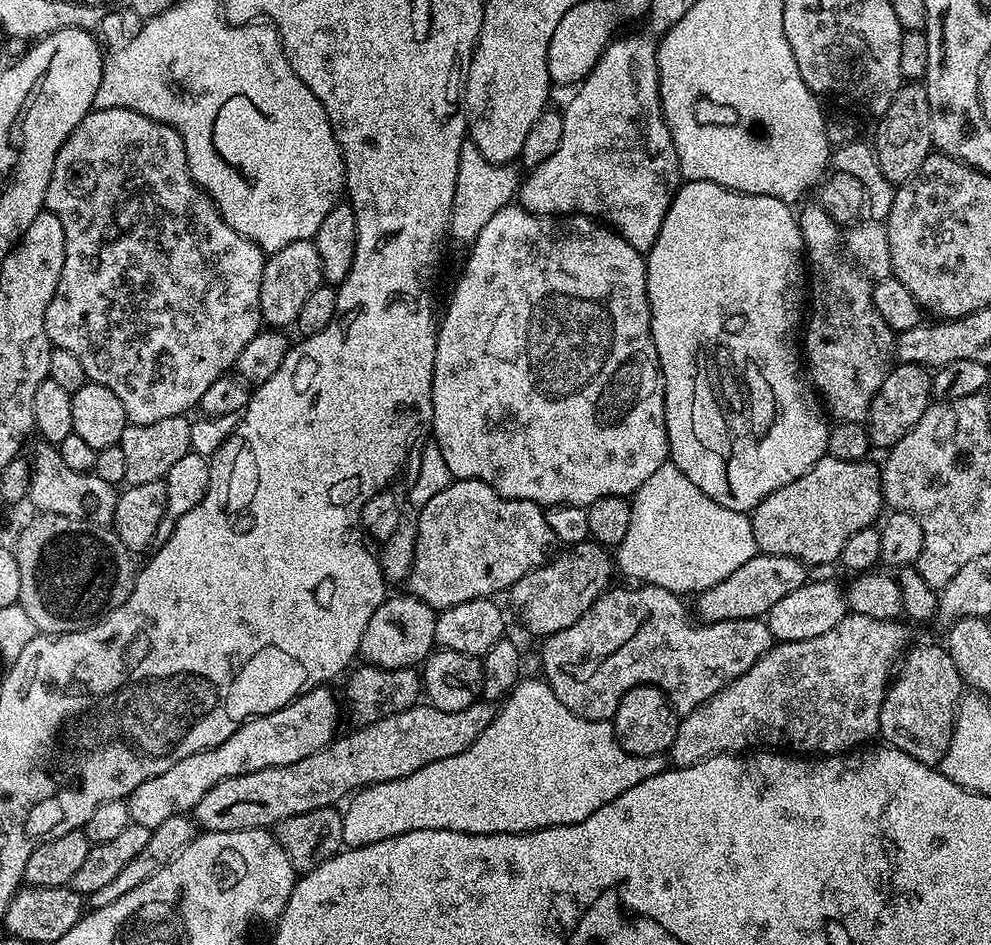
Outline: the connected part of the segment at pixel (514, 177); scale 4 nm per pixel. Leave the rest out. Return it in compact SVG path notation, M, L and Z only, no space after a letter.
M472 143L464 144L459 154L458 178L455 179L451 208L449 233L452 238L465 244L471 243L494 214L515 199L520 185L520 174L517 174L515 168L517 167L512 164L490 164Z

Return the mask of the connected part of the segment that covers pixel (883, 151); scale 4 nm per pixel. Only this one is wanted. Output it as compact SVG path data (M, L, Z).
M916 82L905 83L882 114L882 120L884 124L877 126L874 139L878 166L882 166L882 174L886 174L893 186L899 186L914 178L914 174L918 174L918 166L922 166L934 151L927 87Z

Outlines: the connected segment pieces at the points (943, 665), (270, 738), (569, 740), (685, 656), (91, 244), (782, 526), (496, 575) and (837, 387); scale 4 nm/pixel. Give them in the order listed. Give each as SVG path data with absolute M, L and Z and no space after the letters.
M920 644L910 652L903 657L904 669L900 677L889 683L888 692L884 695L879 735L884 736L885 745L910 754L910 758L918 762L936 766L946 754L952 727L956 725L956 709L962 699L962 681L947 647Z
M321 686L303 692L286 706L248 720L238 731L230 734L226 742L213 748L203 748L182 758L182 762L174 762L174 766L158 774L158 778L146 778L142 786L135 788L126 798L132 823L157 828L166 822L166 818L191 813L202 794L226 778L293 764L322 750L336 739L340 712L342 716L341 701L337 693L335 696L328 688L331 687Z
M524 678L499 705L494 722L490 722L490 726L486 726L486 730L482 730L482 734L478 734L476 741L466 750L462 750L462 754L454 754L454 758L442 758L438 762L430 762L426 766L422 766L422 770L414 770L414 774L409 776L391 780L385 784L369 784L368 787L359 789L347 801L347 804L349 803L348 809L343 809L342 838L348 848L361 848L362 846L370 846L374 842L382 842L386 838L401 836L410 830L450 830L466 834L506 834L507 832L523 834L537 832L543 828L557 828L563 824L577 824L590 818L590 814L594 814L594 810L606 806L606 802L618 798L618 794L626 794L626 790L630 790L630 786L638 786L638 782L646 782L646 778L654 778L660 772L665 771L666 760L664 764L662 757L652 755L635 756L630 754L617 742L616 729L609 721L587 720L570 710L566 710L566 706L562 706L562 702L558 702L558 698L552 687L548 685L547 680Z
M664 598L657 608L645 614L642 627L646 629L646 646L660 648L660 670L650 670L650 674L638 674L638 684L654 684L668 697L668 703L677 713L692 712L699 704L704 704L711 696L718 694L730 682L734 682L758 658L762 658L774 641L767 623L763 619L727 620L705 624L687 624L684 616Z
M98 108L84 115L82 122L78 122L54 158L54 170L50 174L44 202L47 211L55 214L58 222L62 222L62 230L66 234L62 274L58 278L54 298L50 298L50 306L46 306L48 339L55 347L70 350L70 354L82 362L82 370L86 370L91 383L106 386L118 394L118 402L122 402L129 424L149 424L162 418L191 413L191 408L195 409L199 405L202 394L206 394L209 386L218 382L218 378L235 365L246 342L262 331L260 291L266 253L254 241L238 234L238 230L228 225L216 209L216 203L203 188L196 185L188 169L186 150L178 130L154 118L146 118L134 110Z
M825 455L813 468L806 470L802 478L774 490L774 494L766 497L750 513L757 549L766 556L789 556L809 566L835 565L842 554L842 546L850 542L850 536L863 528L873 527L880 508L885 507L881 469L868 463L867 459L839 460Z
M453 479L452 483L446 486L441 493L434 495L434 498L430 499L430 502L426 502L424 507L419 509L416 518L416 549L414 550L412 569L406 581L407 591L424 602L426 606L430 606L435 610L458 606L462 602L470 602L471 600L492 598L497 595L495 592L507 593L511 589L512 584L518 582L518 578L522 578L522 574L526 574L531 568L540 567L541 564L549 559L550 553L548 553L548 547L554 544L554 537L550 526L546 526L544 514L545 509L541 505L529 500L508 500L505 496L497 494L490 485L481 480Z
M819 202L799 209L798 219L810 265L810 304L812 300L802 332L806 372L827 411L831 415L833 412L837 421L858 424L867 421L870 402L893 363L894 333L874 306L873 281L842 254L841 225L830 218Z

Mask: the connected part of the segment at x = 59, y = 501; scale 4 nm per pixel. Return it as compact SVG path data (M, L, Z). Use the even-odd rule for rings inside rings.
M41 443L36 457L31 457L32 477L26 495L27 503L32 503L37 513L65 516L75 520L85 520L91 524L111 525L116 509L118 495L117 485L102 482L95 471L79 472L70 470L66 462L62 462L59 447Z

